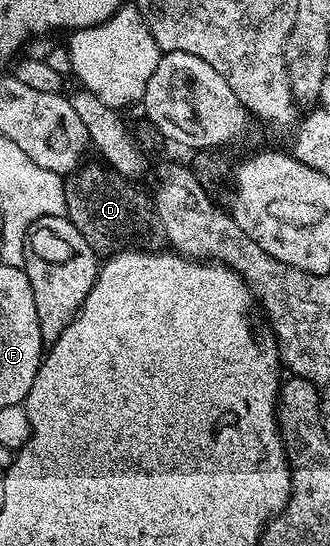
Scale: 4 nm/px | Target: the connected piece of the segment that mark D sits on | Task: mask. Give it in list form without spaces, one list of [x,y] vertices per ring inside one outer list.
[[[82,164],[64,178],[64,216],[98,255],[112,255],[130,247],[140,247],[145,251],[160,250],[166,244],[165,233],[150,202],[141,198],[140,191],[133,186],[136,184],[130,178],[120,177],[104,164],[96,164]]]

